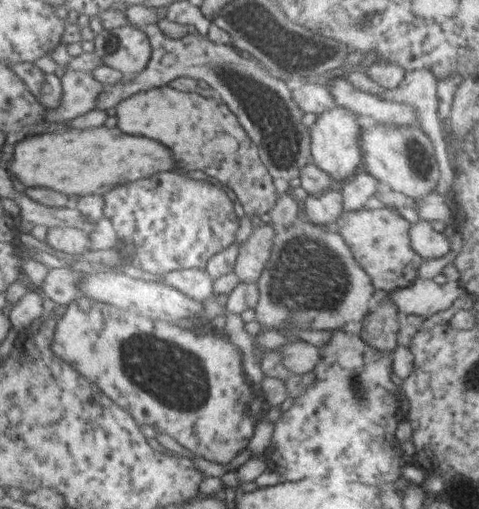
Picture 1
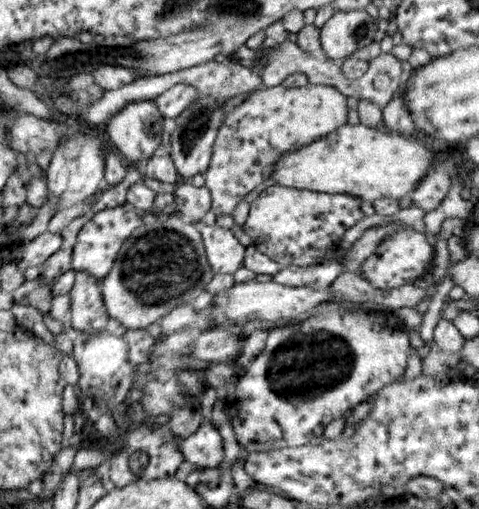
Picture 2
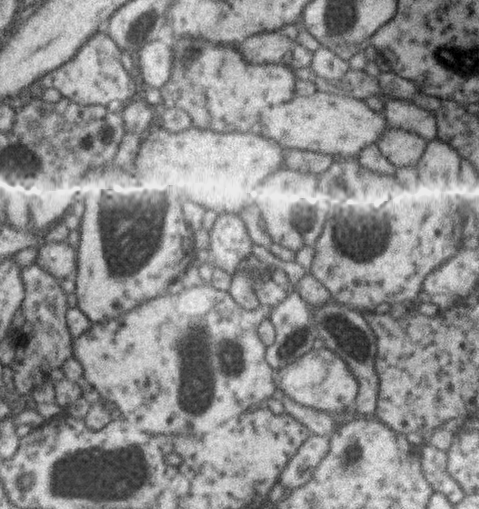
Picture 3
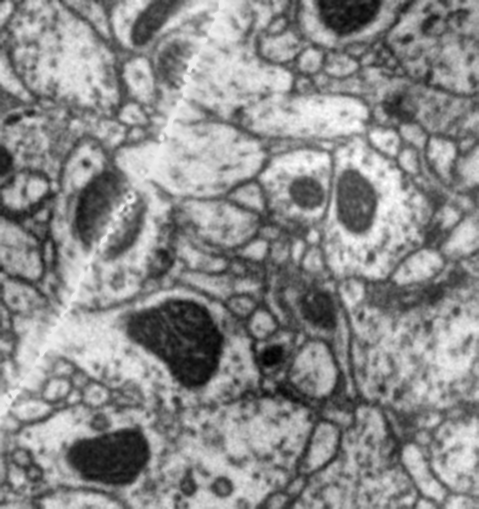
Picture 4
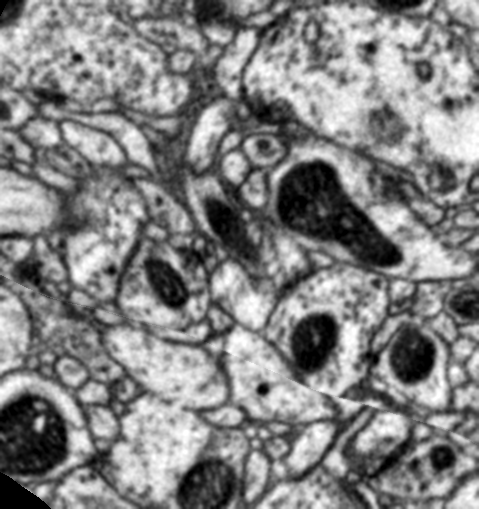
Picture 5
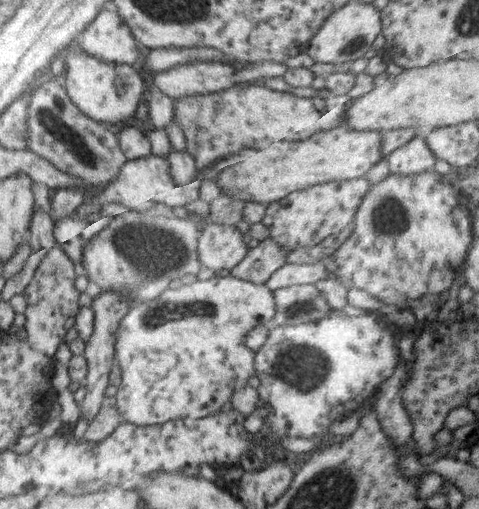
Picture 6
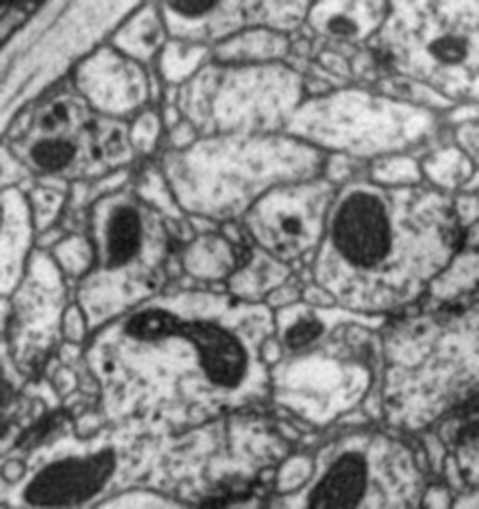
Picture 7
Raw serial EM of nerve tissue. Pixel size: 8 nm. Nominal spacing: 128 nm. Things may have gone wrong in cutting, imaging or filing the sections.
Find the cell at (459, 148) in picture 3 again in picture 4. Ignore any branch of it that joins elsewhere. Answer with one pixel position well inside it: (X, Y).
(377, 88)

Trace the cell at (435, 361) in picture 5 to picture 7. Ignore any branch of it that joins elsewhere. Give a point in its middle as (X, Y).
(74, 254)

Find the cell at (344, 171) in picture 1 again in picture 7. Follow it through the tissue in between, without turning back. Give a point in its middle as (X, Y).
(116, 86)

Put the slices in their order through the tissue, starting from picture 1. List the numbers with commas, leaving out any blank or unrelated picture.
1, 2, 6, 7, 3, 4, 5

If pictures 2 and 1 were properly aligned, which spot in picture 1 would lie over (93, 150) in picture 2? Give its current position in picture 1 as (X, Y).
(400, 151)

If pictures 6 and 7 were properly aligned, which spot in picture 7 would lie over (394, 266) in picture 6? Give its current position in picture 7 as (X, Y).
(380, 278)

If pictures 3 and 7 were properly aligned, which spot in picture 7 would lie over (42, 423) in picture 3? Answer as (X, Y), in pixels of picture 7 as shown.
(30, 421)

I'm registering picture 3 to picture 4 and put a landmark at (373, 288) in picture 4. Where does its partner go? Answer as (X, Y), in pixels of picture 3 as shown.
(380, 302)

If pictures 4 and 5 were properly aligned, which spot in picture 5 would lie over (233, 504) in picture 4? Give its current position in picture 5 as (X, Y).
(365, 22)

